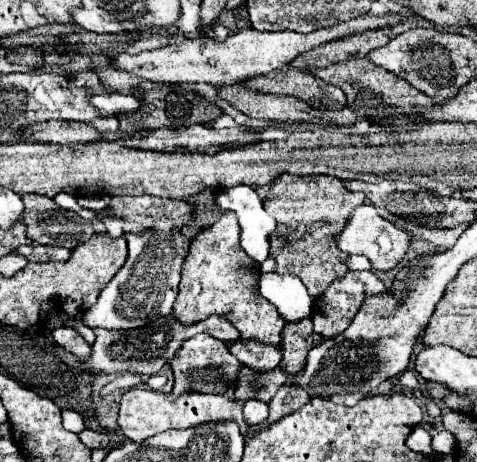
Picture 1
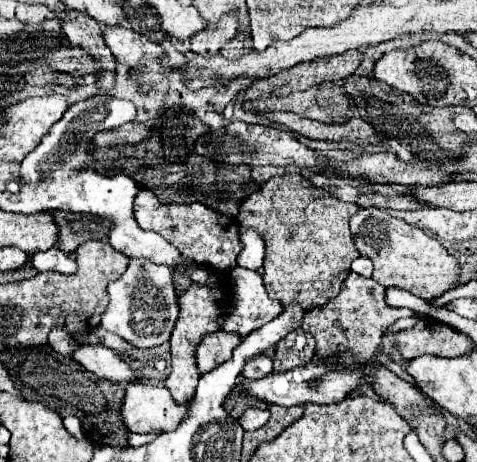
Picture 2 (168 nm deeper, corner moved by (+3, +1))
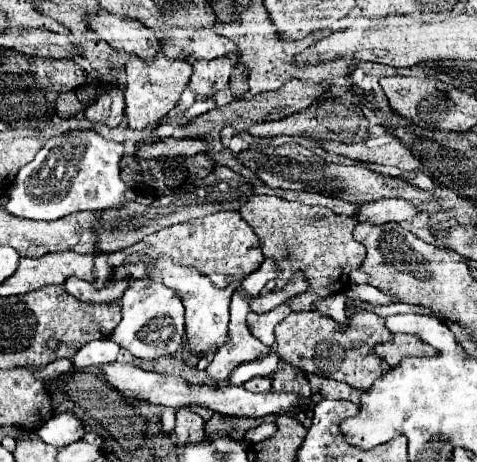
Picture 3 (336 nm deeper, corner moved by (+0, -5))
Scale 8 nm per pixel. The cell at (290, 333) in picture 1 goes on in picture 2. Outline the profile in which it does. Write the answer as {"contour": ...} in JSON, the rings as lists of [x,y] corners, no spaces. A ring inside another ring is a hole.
{"contour":[[[295,329],[283,337],[275,347],[273,373],[285,373],[293,367],[307,365],[315,357],[315,339],[301,329]]]}

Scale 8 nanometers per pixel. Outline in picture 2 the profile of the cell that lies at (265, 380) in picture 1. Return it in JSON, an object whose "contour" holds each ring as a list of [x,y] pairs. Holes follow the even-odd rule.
{"contour":[[[233,389],[233,391],[231,391],[231,395],[229,395],[229,397],[227,397],[227,401],[223,403],[223,407],[227,409],[227,413],[229,413],[233,419],[239,419],[247,407],[267,409],[267,405],[265,405],[263,401],[255,401],[255,399],[251,399],[251,397],[247,397],[247,395],[243,397],[243,395],[239,395],[239,391],[237,391],[237,389]]]}

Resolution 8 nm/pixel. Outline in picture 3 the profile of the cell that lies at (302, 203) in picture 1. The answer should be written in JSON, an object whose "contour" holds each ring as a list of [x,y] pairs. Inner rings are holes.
{"contour":[[[256,195],[240,209],[240,217],[258,235],[264,257],[274,259],[278,265],[276,291],[284,289],[294,273],[302,273],[306,277],[308,291],[286,301],[294,313],[310,311],[316,301],[348,291],[348,273],[360,267],[366,259],[366,247],[352,237],[352,229],[358,219],[340,217],[328,207],[290,203],[274,195]]]}

